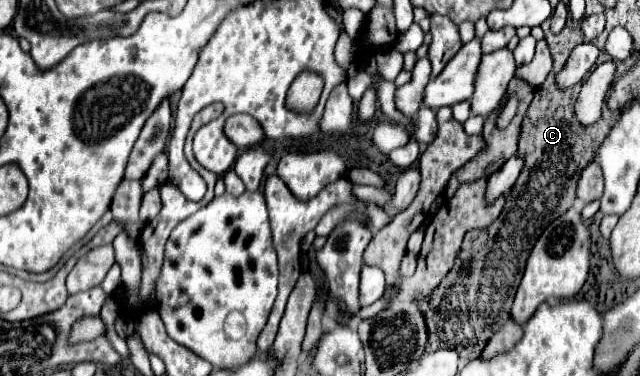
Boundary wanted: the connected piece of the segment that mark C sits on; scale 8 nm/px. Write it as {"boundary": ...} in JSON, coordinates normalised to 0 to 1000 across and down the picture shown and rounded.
{"boundary":[[[888,45],[884,72],[872,93],[859,82],[859,56],[850,56],[847,77],[866,157],[866,184],[853,221],[841,231],[816,327],[809,407],[822,412],[822,439],[775,593],[756,614],[738,609],[728,620],[713,705],[684,769],[678,769],[675,790],[659,806],[672,880],[666,923],[706,923],[719,949],[747,949],[753,939],[759,891],[769,891],[769,880],[797,843],[800,801],[838,636],[863,582],[894,551],[900,529],[900,465],[928,423],[956,332],[966,322],[963,306],[941,306],[941,322],[922,338],[900,322],[897,274],[903,263],[903,231],[872,237],[866,199],[881,184],[891,136],[913,104],[906,66]]]}

